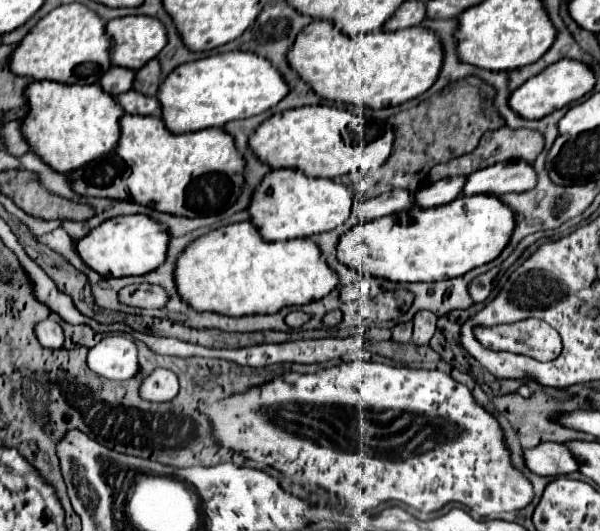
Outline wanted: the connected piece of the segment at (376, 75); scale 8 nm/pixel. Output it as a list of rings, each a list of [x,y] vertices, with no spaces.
[[[313,21],[295,37],[295,45],[291,45],[291,53],[287,53],[289,65],[297,71],[299,79],[305,81],[319,97],[341,101],[349,105],[361,105],[371,109],[383,109],[401,105],[421,93],[425,93],[437,79],[443,63],[441,43],[439,39],[425,27],[409,27],[401,31],[377,31],[377,33],[361,33],[357,37],[349,37],[339,33],[329,21]]]

